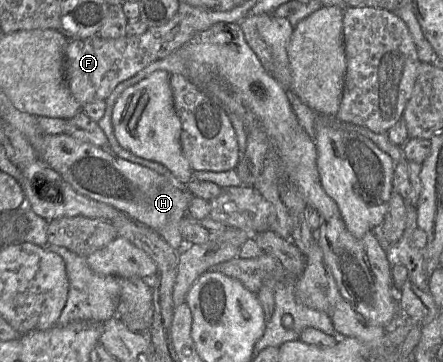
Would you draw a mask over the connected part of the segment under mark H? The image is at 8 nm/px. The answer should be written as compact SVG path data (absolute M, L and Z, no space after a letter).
M66 134L45 135L40 158L58 172L77 193L113 206L136 222L154 230L174 249L185 246L179 224L186 215L188 204L194 196L185 187L186 184L179 184L171 175L159 174L150 168L119 158L108 149L79 141Z

